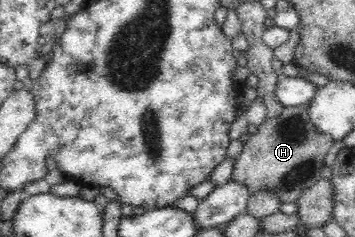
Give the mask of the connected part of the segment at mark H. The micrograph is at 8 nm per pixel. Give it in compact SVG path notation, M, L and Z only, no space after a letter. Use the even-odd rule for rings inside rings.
M308 105L287 106L277 117L265 117L257 131L234 158L230 180L247 187L253 195L262 189L275 191L281 203L295 203L307 188L322 178L325 155L334 138L320 133L308 115Z

